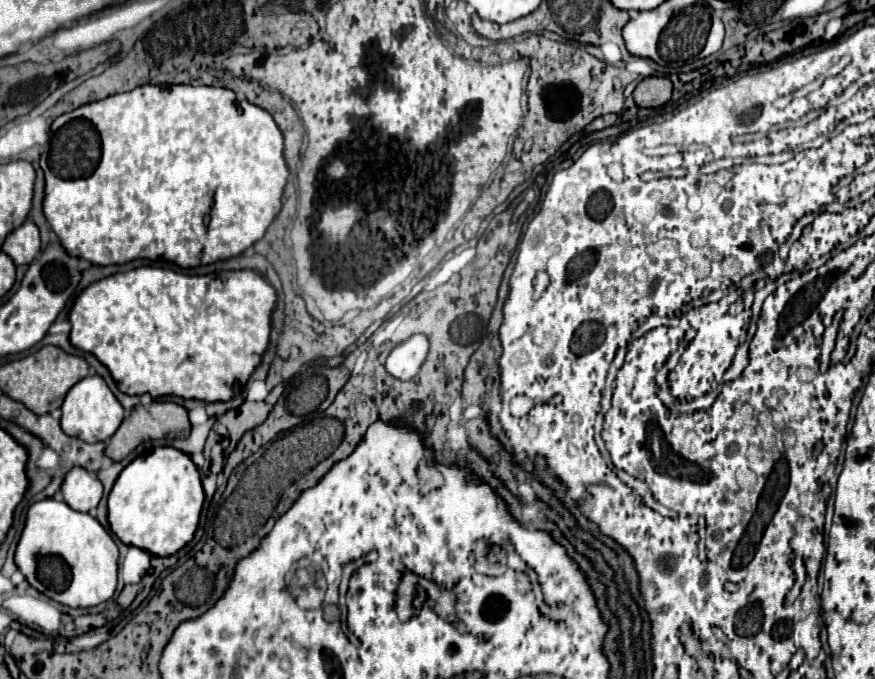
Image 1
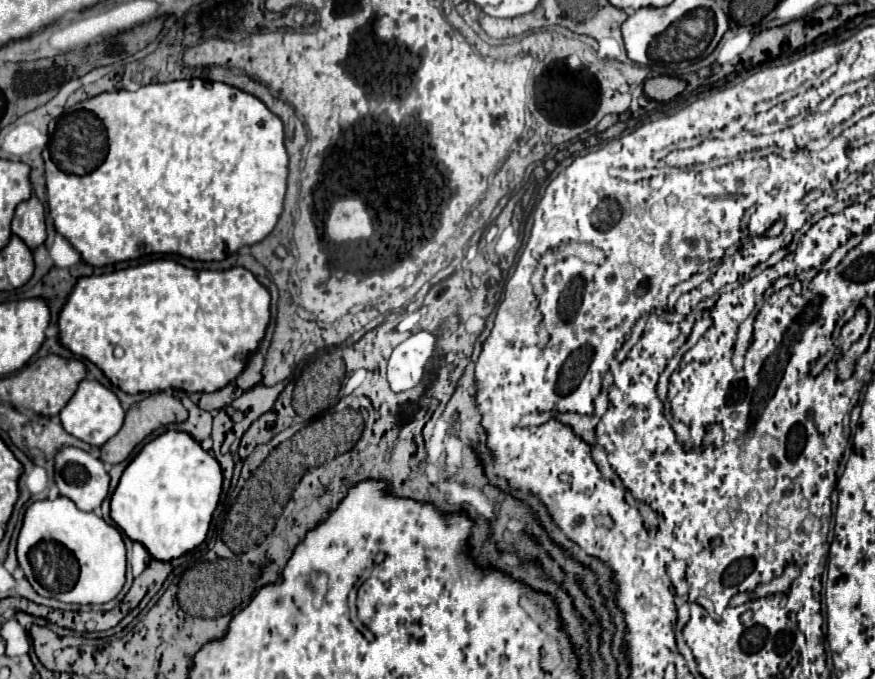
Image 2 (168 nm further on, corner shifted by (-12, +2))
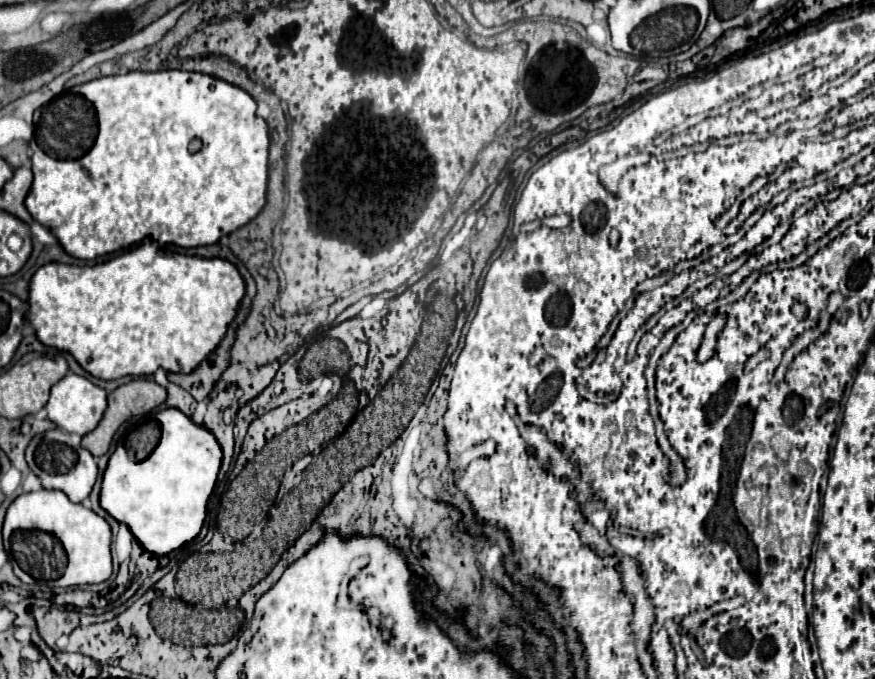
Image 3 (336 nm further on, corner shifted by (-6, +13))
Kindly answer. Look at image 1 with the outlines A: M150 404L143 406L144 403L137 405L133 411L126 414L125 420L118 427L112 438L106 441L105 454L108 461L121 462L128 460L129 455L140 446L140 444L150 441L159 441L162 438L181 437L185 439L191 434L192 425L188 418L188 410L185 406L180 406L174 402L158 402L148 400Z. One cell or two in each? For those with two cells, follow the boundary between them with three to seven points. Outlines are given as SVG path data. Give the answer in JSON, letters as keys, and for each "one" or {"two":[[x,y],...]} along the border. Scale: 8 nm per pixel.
{"A":"one"}

